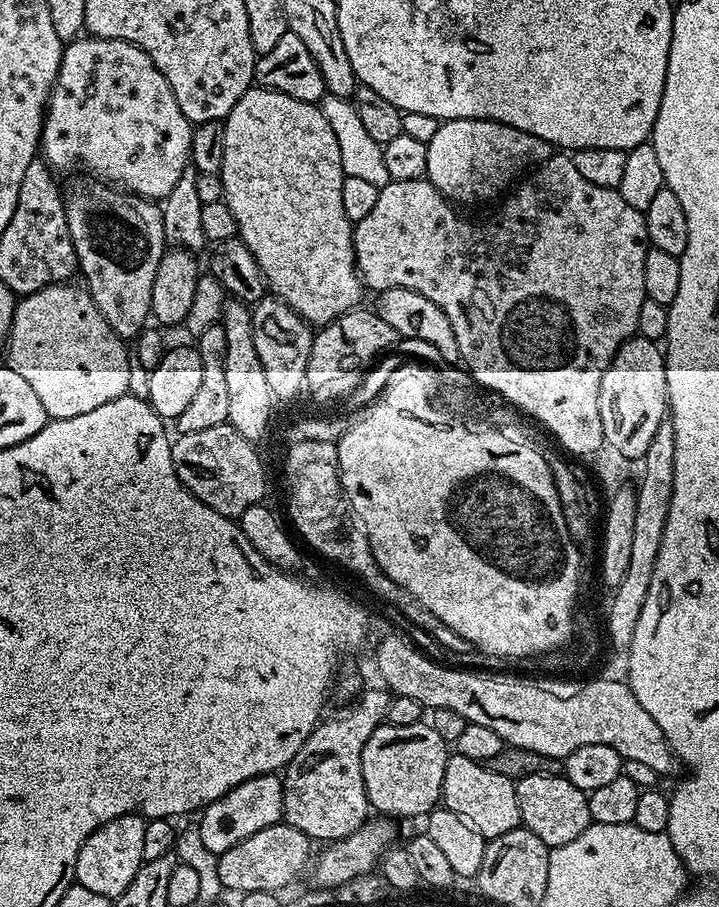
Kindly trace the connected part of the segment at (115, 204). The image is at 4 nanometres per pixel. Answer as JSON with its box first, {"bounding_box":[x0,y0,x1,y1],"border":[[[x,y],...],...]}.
{"bounding_box":[63,186,166,342],"border":[[[116,186],[108,188],[88,188],[79,196],[72,192],[63,197],[64,214],[70,228],[70,238],[74,242],[79,275],[84,275],[83,283],[92,296],[94,306],[106,318],[110,330],[125,342],[136,337],[149,327],[151,313],[151,290],[161,258],[166,253],[166,241],[162,230],[161,205],[133,192],[125,192]]]}

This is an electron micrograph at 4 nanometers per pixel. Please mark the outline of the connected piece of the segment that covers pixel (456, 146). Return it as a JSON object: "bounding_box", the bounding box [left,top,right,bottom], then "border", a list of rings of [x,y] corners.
{"bounding_box":[426,120,554,205],"border":[[[445,120],[427,145],[426,179],[457,205],[499,197],[513,181],[554,155],[553,145],[542,138],[497,120]]]}

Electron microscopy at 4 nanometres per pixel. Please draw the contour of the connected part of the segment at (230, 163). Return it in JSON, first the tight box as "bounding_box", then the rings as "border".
{"bounding_box":[219,86,362,326],"border":[[[253,86],[246,94],[242,94],[242,98],[238,98],[234,110],[230,110],[230,114],[222,123],[224,126],[224,149],[219,173],[224,191],[223,201],[226,206],[230,206],[230,214],[234,214],[236,236],[248,247],[250,254],[254,254],[254,262],[258,262],[267,291],[275,299],[294,309],[302,319],[308,321],[312,326],[329,324],[334,318],[352,311],[361,303],[362,281],[359,272],[356,271],[356,255],[352,245],[354,224],[353,221],[346,218],[346,210],[342,207],[342,182],[345,177],[342,170],[342,154],[338,151],[334,130],[330,130],[330,122],[326,122],[326,118],[315,104],[298,102],[298,98],[290,98],[290,94]]]}

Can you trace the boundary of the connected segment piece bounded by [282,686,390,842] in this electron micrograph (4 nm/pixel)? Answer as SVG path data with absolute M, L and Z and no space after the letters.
M383 687L368 688L359 693L345 708L321 719L315 730L302 742L302 750L294 754L288 767L283 769L284 781L284 814L283 823L294 826L294 830L302 830L313 842L331 842L346 838L358 830L364 821L369 819L370 805L366 798L366 782L362 782L362 746L366 746L366 738L374 734L374 730L385 723L388 718L389 693Z

